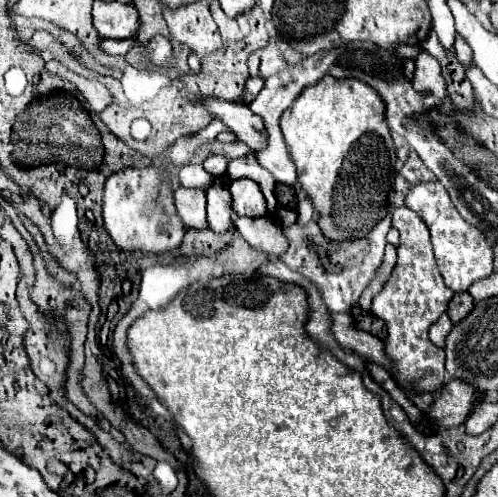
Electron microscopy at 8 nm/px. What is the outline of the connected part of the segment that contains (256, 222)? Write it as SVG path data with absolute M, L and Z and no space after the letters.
M238 216L234 220L234 226L240 230L248 244L260 248L270 256L280 256L288 250L288 238L284 236L284 228L272 216L262 218Z

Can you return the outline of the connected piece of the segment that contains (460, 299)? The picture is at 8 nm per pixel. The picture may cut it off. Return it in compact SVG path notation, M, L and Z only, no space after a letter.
M460 292L460 294L454 294L454 298L450 300L448 304L448 316L452 320L452 324L458 324L462 322L474 308L474 300L468 292Z

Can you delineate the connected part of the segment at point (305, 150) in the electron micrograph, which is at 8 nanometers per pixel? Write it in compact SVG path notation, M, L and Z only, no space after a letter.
M324 76L314 86L302 90L292 106L280 118L284 140L298 170L302 190L312 198L314 208L320 212L320 228L330 240L348 240L366 236L378 220L388 214L388 194L396 176L396 146L384 116L384 102L380 94L358 78Z

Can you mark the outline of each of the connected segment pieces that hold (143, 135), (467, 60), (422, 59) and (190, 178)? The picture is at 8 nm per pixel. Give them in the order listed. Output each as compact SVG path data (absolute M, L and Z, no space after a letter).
M138 118L138 120L132 122L132 136L134 136L136 140L146 140L148 134L150 134L150 124L148 124L148 120Z
M458 36L456 38L456 44L454 44L454 48L456 48L456 58L458 58L458 62L464 66L464 68L468 68L474 60L472 60L472 48Z
M420 50L418 56L414 58L414 88L418 92L430 92L438 98L444 98L446 94L446 82L442 78L442 70L440 70L440 62L430 56L426 50Z
M184 166L180 170L180 184L184 188L208 188L212 186L212 176L208 172L204 172L202 166Z

